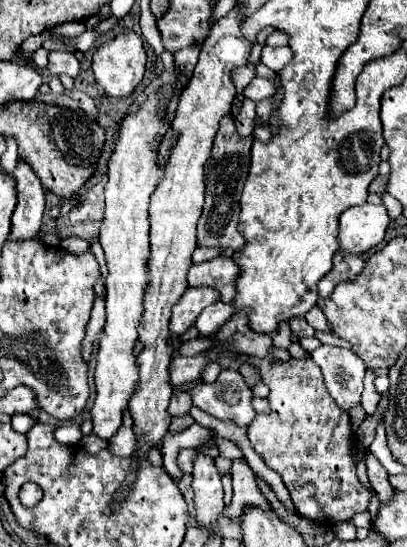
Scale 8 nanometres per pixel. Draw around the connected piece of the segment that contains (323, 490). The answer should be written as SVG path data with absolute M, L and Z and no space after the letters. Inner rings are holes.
M242 356L242 360L258 368L262 382L270 388L268 400L272 406L272 414L268 416L258 414L256 420L252 420L252 424L248 426L250 444L264 458L266 466L282 476L296 512L312 522L326 526L348 520L356 512L364 512L370 502L370 492L360 484L356 476L356 466L350 458L350 446L352 446L350 416L346 412L340 412L340 408L332 404L332 398L324 388L324 378L320 376L320 366L310 356L290 358L286 362L280 360L270 362L268 358L256 358L256 356Z

